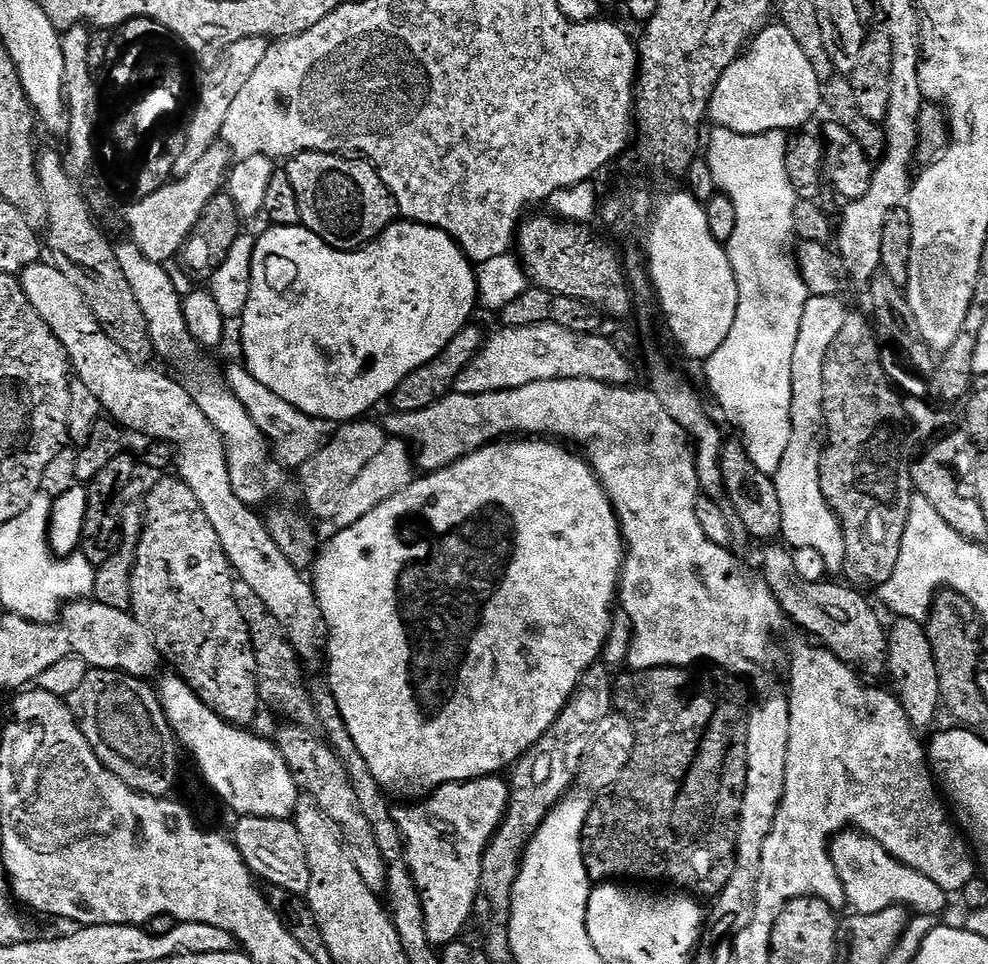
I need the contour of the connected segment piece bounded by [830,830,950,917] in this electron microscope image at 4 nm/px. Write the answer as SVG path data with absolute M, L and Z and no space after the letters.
M845 830L830 841L832 865L846 890L848 904L862 914L878 914L887 908L901 907L922 916L939 917L950 900L949 893L930 882L918 870L906 866L871 836L859 830Z

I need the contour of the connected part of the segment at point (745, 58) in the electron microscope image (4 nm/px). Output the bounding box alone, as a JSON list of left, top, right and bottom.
[708,22,821,134]

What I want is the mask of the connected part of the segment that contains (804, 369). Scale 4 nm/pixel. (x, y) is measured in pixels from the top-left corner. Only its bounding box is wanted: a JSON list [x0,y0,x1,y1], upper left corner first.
[775,296,850,574]

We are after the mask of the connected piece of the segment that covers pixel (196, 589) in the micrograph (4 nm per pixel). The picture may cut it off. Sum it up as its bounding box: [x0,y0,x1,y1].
[130,474,262,726]

